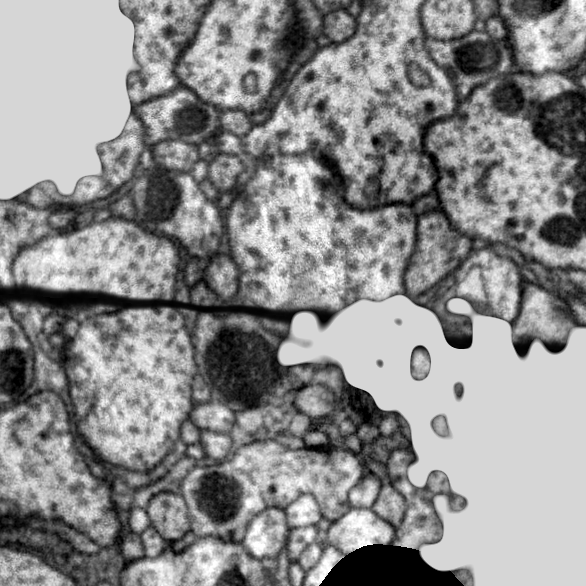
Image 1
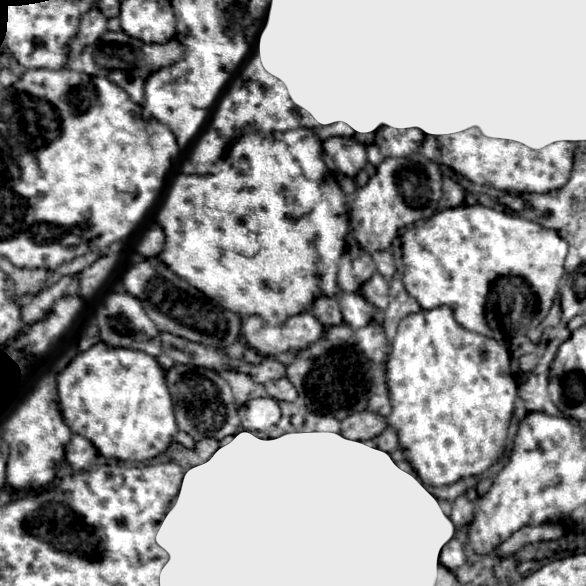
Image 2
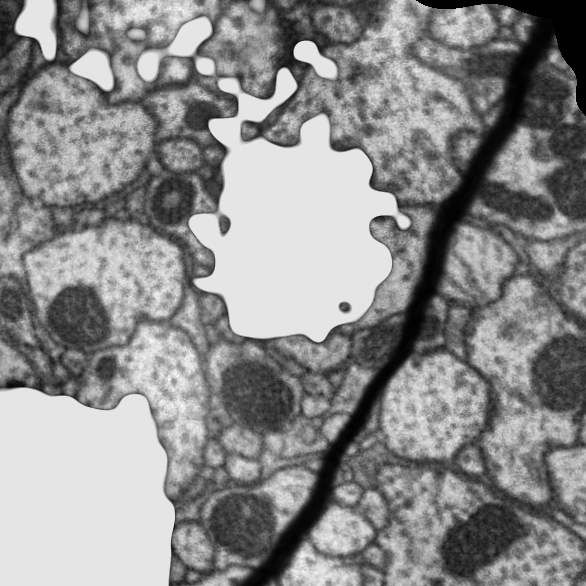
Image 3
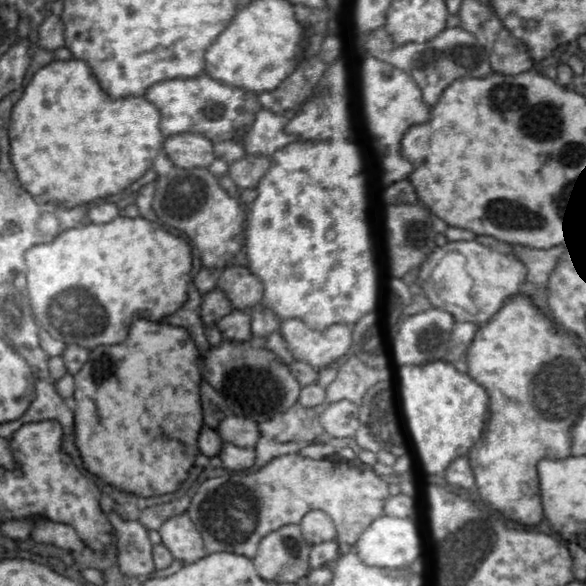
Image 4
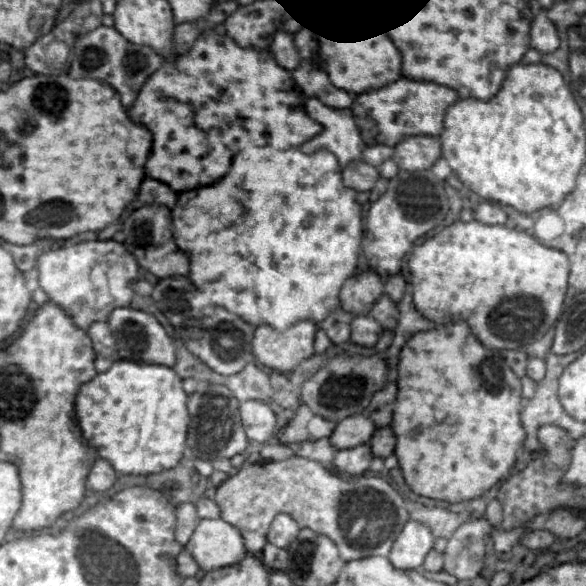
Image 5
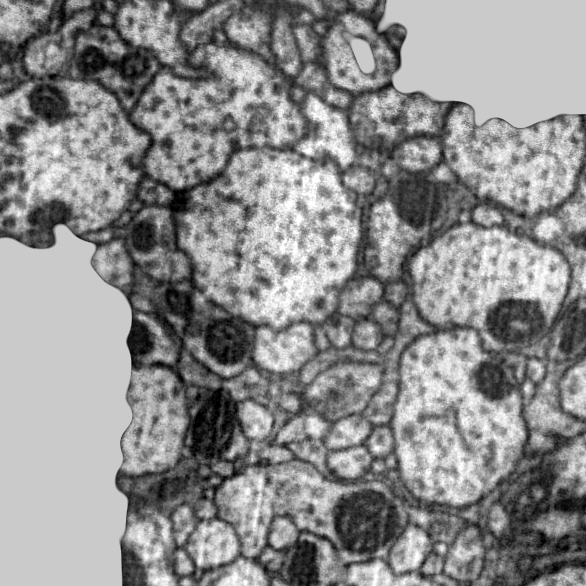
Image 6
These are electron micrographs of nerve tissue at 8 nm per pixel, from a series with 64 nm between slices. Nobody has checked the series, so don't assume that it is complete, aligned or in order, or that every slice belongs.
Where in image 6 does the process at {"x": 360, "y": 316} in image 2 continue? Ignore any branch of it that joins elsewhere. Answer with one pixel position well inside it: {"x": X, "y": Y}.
{"x": 366, "y": 337}

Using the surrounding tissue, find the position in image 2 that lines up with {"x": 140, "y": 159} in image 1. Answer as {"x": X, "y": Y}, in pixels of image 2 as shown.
{"x": 435, "y": 141}

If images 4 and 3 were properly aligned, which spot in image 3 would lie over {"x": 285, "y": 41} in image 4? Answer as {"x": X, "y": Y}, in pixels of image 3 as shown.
{"x": 265, "y": 48}

